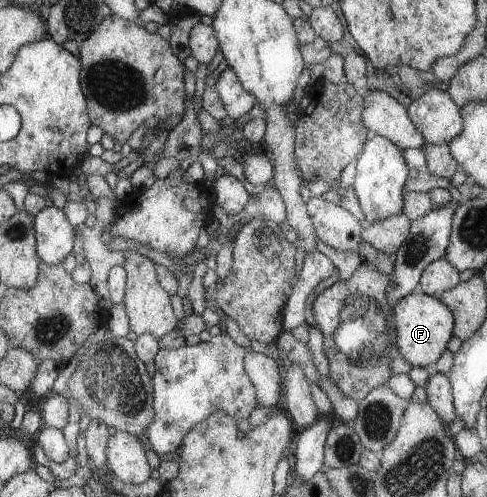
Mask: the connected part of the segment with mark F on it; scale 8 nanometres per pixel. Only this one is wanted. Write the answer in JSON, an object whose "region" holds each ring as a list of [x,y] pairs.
{"region":[[[413,292],[405,298],[398,300],[393,306],[395,332],[398,333],[397,348],[411,366],[420,366],[432,370],[434,364],[441,358],[441,354],[447,348],[447,342],[453,336],[453,327],[455,326],[454,316],[437,298]]]}

